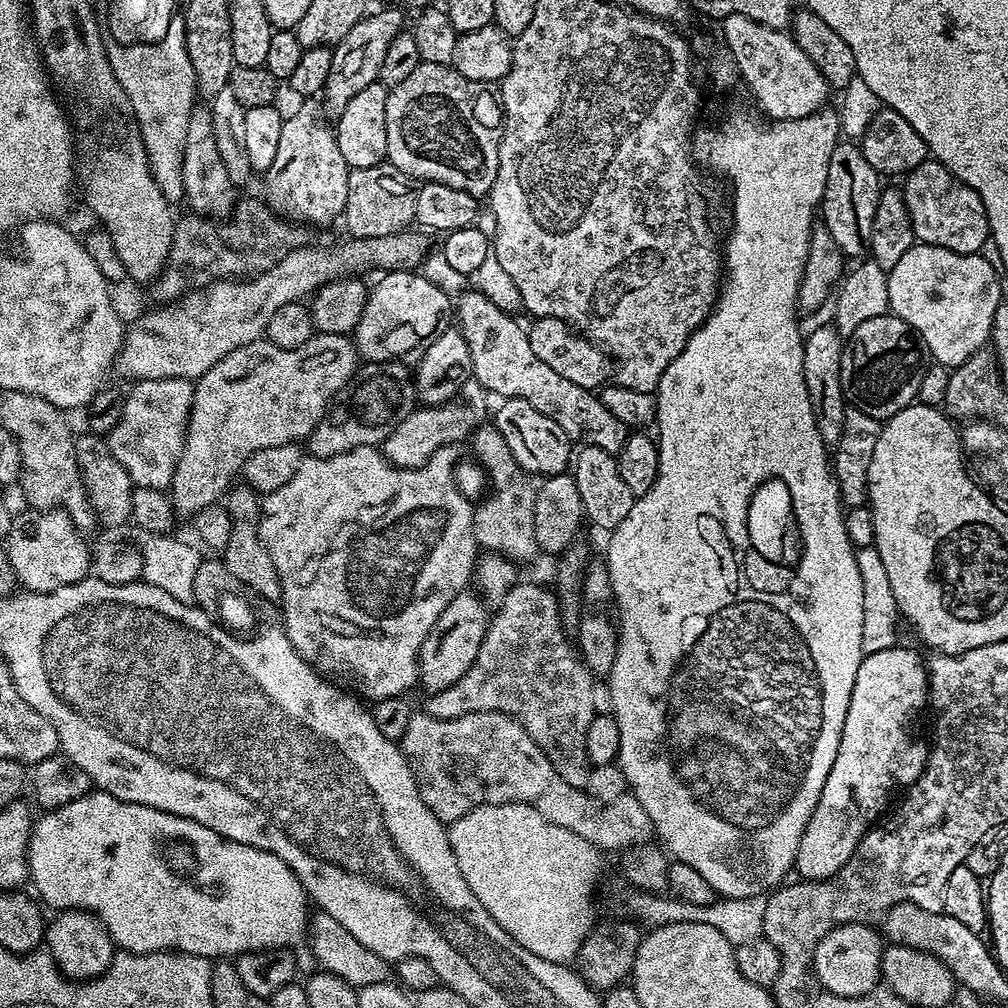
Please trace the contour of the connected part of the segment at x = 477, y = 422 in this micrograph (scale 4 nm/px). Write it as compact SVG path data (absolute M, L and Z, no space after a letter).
M469 378L453 400L448 400L445 404L413 408L411 414L402 418L402 422L398 422L398 426L394 426L394 430L385 438L382 455L396 468L422 467L435 452L442 450L442 446L467 441L485 423L488 400L490 396L484 387L476 379Z

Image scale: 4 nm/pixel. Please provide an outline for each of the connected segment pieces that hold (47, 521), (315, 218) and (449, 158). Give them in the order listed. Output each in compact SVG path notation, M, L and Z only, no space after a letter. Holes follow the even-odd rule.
M23 510L12 517L10 534L6 538L6 547L10 566L14 570L21 589L29 592L53 592L62 590L62 586L77 584L90 572L90 546L83 535L72 524L72 519L59 510Z
M308 100L296 113L285 119L278 151L270 170L262 173L262 199L286 220L301 226L328 224L339 217L346 206L346 186L350 171L342 150L338 150L335 131L319 103ZM325 120L325 121L324 121Z
M421 63L406 77L403 82L391 85L387 89L388 96L383 97L386 106L386 153L387 163L398 166L408 176L416 182L431 182L434 184L445 184L454 186L454 190L462 190L466 194L477 198L487 197L494 186L494 178L498 178L498 158L500 157L500 133L502 131L502 105L494 95L493 89L487 84L479 84L476 80L471 80L457 72L455 67L447 64Z

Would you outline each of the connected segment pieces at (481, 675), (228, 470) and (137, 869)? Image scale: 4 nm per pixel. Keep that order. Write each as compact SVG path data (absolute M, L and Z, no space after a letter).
M518 582L498 601L497 608L500 609L489 619L478 658L474 658L470 670L466 670L466 674L462 674L454 686L431 693L427 697L428 701L422 704L423 711L434 718L456 718L471 712L506 714L519 722L530 738L534 738L538 750L550 758L550 766L558 770L558 775L565 782L584 789L590 767L586 734L591 720L598 713L596 700L592 697L594 677L584 664L577 645L560 623L560 603L556 600L555 591L551 587L543 588L540 584Z
M325 332L312 335L305 344L297 348L279 348L271 344L267 338L261 338L250 342L249 345L234 350L233 353L226 354L216 365L211 366L204 376L195 381L192 389L192 413L188 419L188 433L184 439L184 449L178 458L178 466L174 470L174 478L170 485L170 499L173 513L177 517L185 516L185 518L191 518L198 514L198 510L217 503L233 487L234 481L232 479L235 476L237 479L241 475L243 466L250 458L250 454L254 454L258 450L270 450L274 446L295 444L307 438L314 430L314 426L318 426L318 422L324 417L324 411L332 403L332 397L336 396L338 390L342 390L345 384L356 375L357 367L358 353L355 343L348 336L326 334Z
M93 790L88 793L87 796L78 798L78 802L70 802L70 806L62 806L61 808L54 808L43 813L44 816L35 821L32 826L32 837L28 839L28 875L30 877L30 884L36 887L35 895L39 897L41 901L49 909L52 910L67 910L70 908L82 908L85 912L95 912L99 916L100 921L104 923L104 929L110 934L113 945L117 949L125 952L133 952L134 954L146 954L148 952L185 952L191 956L207 956L209 958L235 958L240 956L244 952L257 952L258 950L266 950L267 948L286 948L289 950L299 949L299 944L305 943L308 934L308 925L310 923L310 897L305 892L302 882L298 882L298 878L290 870L290 866L286 866L286 862L282 862L282 858L278 858L274 854L270 854L266 850L258 850L254 846L246 846L242 842L234 842L233 840L227 840L222 838L214 830L210 830L206 826L202 826L198 822L193 820L187 820L181 816L175 816L169 812L163 812L157 808L151 808L150 806L142 806L141 804L131 804L130 802L122 802L118 798L111 796L109 792L102 792L99 790Z

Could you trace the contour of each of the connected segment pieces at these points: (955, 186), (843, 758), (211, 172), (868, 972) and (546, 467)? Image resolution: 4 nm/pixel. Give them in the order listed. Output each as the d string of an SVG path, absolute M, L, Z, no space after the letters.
M927 158L902 181L912 232L919 243L942 246L958 254L976 254L983 249L990 238L986 206L982 198L978 198L978 194L961 182L945 164L939 164L935 158Z
M903 646L865 655L854 678L854 690L850 694L850 706L846 710L846 722L842 726L842 738L838 754L834 758L834 766L830 766L830 774L826 774L822 794L814 806L810 822L802 834L802 842L798 846L794 868L797 873L801 872L804 880L825 880L842 870L842 866L846 866L846 862L854 854L860 839L881 819L880 811L887 806L892 787L895 784L913 784L924 773L929 745L919 744L912 737L912 731L916 728L920 711L928 703L928 669L922 656L920 660L918 653Z
M197 103L190 114L190 123L186 129L186 150L182 154L182 186L184 200L191 211L210 220L227 220L238 199L238 186L226 174L222 154L218 154L218 142L214 138L214 118L207 103Z
M843 924L830 930L830 934L818 942L812 963L821 989L842 998L873 992L882 980L880 963L885 947L881 933L870 924Z
M505 399L500 405L502 406L496 412L494 426L500 431L502 438L506 438L510 454L514 454L525 472L533 477L547 478L569 471L570 461L574 456L574 444L554 419L534 410L534 407L524 400Z

